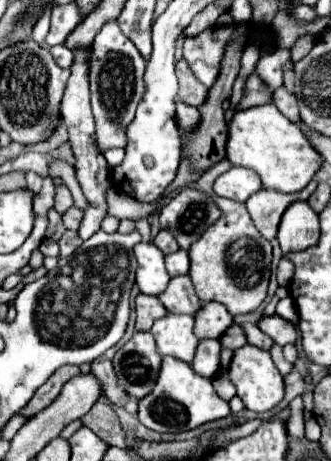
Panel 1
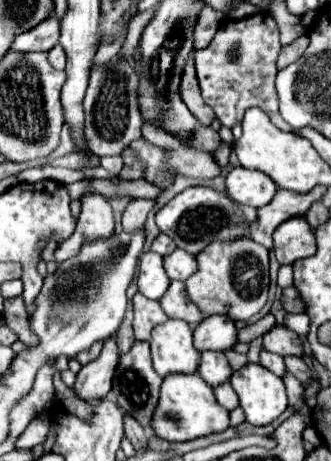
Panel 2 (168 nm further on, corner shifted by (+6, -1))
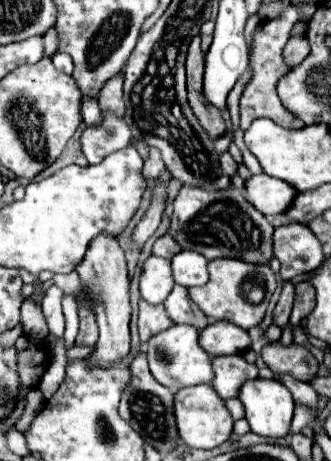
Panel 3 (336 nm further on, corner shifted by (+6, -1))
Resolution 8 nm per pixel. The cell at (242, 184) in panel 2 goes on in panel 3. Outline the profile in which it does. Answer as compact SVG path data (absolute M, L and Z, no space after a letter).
M258 174L246 180L246 196L262 214L284 214L292 206L298 190L284 180L272 178L268 174Z

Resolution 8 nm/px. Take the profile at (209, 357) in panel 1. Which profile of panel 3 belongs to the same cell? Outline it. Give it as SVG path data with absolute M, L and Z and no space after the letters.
M234 354L234 356L216 356L212 360L214 366L214 390L218 392L218 396L222 400L228 398L238 398L240 394L240 386L246 380L254 380L258 378L258 366L256 364L248 364L244 360L244 356Z

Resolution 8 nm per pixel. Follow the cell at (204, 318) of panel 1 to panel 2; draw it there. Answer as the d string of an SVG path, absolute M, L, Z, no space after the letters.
M206 316L194 328L194 346L198 350L230 350L236 344L236 326L228 316Z

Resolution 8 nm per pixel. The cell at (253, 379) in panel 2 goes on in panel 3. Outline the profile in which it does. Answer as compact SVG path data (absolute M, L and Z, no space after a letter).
M248 380L238 396L246 408L246 420L254 434L264 438L284 438L290 434L294 400L290 390L278 380Z

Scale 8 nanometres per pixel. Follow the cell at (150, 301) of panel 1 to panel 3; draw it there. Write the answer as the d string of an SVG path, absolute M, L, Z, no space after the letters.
M140 300L140 316L138 316L138 330L140 330L140 340L148 342L158 332L164 332L172 326L174 322L168 318L166 310L162 304L152 306L146 300Z

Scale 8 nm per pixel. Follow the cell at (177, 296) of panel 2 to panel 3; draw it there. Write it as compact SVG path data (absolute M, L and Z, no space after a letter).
M174 286L170 296L164 302L164 308L168 316L174 320L174 324L190 324L198 330L204 330L208 326L208 318L202 314L202 310L190 300L188 290L184 286Z

